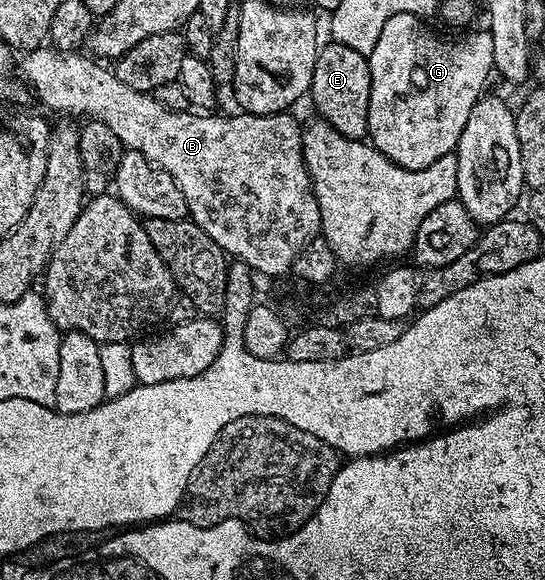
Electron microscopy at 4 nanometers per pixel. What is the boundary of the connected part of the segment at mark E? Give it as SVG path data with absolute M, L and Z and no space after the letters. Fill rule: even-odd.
M332 42L326 43L317 53L315 70L311 78L308 95L313 96L313 104L317 107L316 115L326 120L332 128L339 130L352 140L365 140L369 135L369 103L371 102L371 74L368 59L359 54L359 50L351 50L351 46L343 46Z

